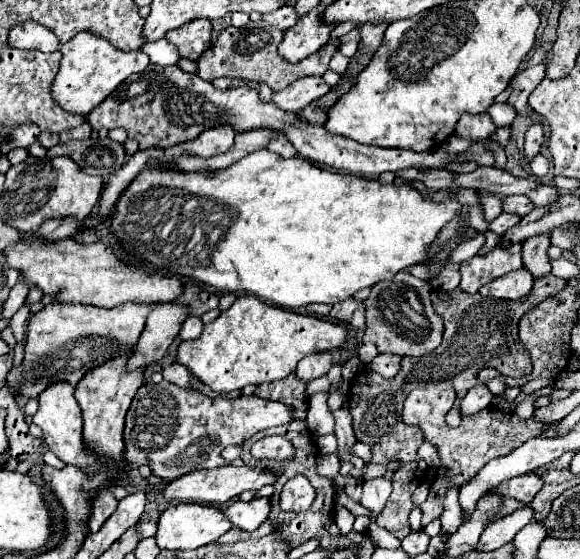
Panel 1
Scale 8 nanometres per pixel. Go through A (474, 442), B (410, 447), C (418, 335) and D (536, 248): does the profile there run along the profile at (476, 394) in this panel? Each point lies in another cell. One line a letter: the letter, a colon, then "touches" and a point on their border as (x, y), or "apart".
A: touches (477, 410)
B: touches (462, 399)
C: apart
D: apart

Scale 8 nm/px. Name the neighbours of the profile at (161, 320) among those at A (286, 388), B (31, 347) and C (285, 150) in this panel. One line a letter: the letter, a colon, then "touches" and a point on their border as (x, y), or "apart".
A: apart
B: touches (142, 331)
C: apart

